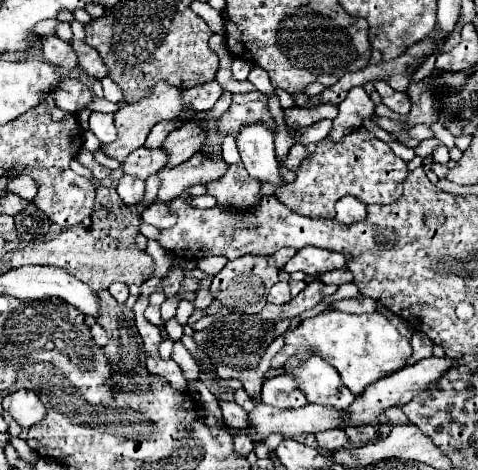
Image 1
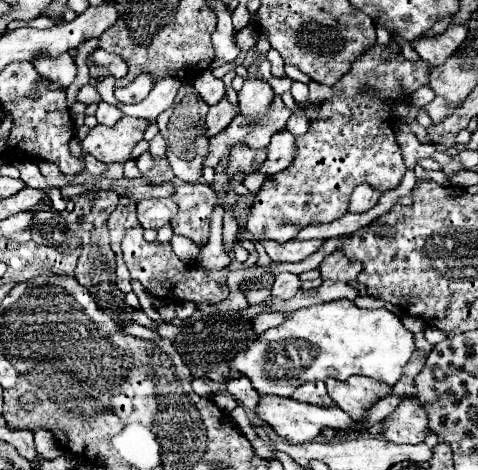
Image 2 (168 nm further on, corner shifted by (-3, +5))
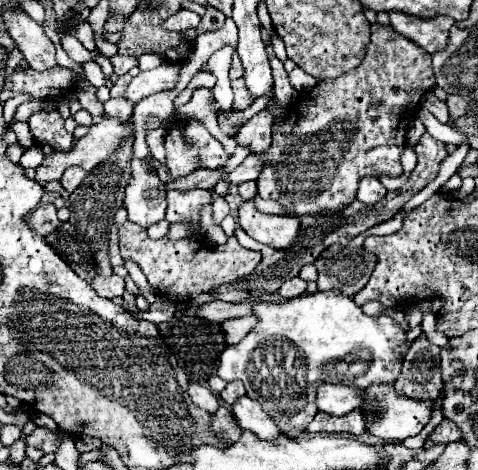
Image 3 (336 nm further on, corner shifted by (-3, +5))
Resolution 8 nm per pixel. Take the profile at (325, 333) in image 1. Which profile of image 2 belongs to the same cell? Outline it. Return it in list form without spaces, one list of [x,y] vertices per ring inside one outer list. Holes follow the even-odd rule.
[[[336,300],[292,312],[288,320],[284,320],[284,324],[260,334],[244,352],[238,352],[228,362],[228,366],[230,370],[248,378],[260,394],[276,394],[282,398],[290,398],[300,384],[308,380],[328,380],[328,376],[332,376],[334,380],[348,380],[348,376],[368,376],[394,386],[400,380],[402,368],[410,360],[412,352],[414,336],[410,330],[404,328],[398,316],[394,316],[386,308],[364,310],[350,300]]]

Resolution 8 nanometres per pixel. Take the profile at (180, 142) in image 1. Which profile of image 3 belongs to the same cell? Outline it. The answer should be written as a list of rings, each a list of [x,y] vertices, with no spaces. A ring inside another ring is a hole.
[[[232,80],[232,90],[234,90],[234,110],[246,110],[252,104],[252,96],[248,96],[248,90],[244,88],[244,80]]]

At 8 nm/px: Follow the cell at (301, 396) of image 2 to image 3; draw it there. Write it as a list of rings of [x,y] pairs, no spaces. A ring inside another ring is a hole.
[[[320,384],[316,394],[316,406],[320,412],[344,416],[356,408],[356,392],[360,392],[360,388]]]

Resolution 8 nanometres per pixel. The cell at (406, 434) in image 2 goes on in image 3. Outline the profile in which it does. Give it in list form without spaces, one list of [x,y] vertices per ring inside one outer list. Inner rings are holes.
[[[442,420],[428,436],[434,444],[448,444],[448,442],[456,442],[460,440],[460,430],[456,428],[456,424],[452,424],[450,420]]]

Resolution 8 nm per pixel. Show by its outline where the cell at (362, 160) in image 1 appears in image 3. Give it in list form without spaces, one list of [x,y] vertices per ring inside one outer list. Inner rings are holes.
[[[372,24],[372,38],[362,64],[336,80],[322,80],[312,90],[302,92],[294,98],[288,108],[288,120],[274,128],[274,140],[268,152],[260,156],[264,160],[264,172],[256,180],[258,194],[264,200],[278,202],[286,216],[316,216],[316,214],[336,214],[350,206],[356,198],[358,182],[366,176],[390,176],[402,174],[400,154],[406,146],[406,132],[420,106],[422,96],[432,90],[434,74],[430,56],[398,32]],[[278,188],[302,188],[302,192],[280,192]]]

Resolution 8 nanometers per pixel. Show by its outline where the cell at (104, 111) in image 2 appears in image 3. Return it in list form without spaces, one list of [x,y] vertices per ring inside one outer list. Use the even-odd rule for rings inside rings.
[[[122,96],[120,98],[110,98],[108,102],[104,102],[104,116],[114,116],[122,122],[130,120],[132,116],[132,104],[128,104],[128,100],[124,100]]]

